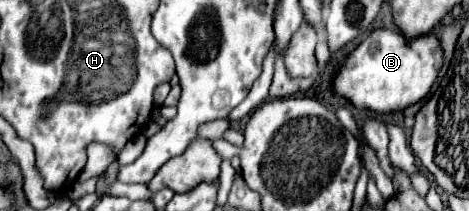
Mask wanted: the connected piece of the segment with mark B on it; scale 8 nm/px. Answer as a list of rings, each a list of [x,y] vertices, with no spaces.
[[[377,29],[343,59],[341,69],[333,75],[331,91],[357,109],[375,113],[403,111],[431,91],[441,63],[443,51],[435,35],[421,35],[409,41],[399,31]]]

